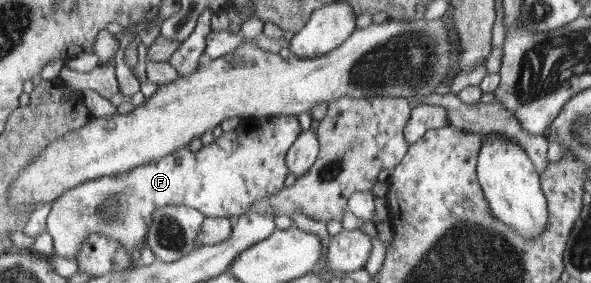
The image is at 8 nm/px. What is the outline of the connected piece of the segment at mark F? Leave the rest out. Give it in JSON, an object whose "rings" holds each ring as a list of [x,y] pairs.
{"rings":[[[297,115],[246,118],[236,130],[223,132],[219,138],[215,138],[209,145],[203,145],[197,152],[193,152],[189,146],[179,148],[173,154],[159,158],[159,161],[149,160],[147,164],[115,174],[113,177],[103,176],[83,182],[82,185],[75,186],[75,189],[67,190],[61,197],[56,198],[51,206],[45,226],[46,232],[53,240],[54,254],[67,259],[75,258],[83,240],[89,234],[110,236],[118,240],[119,247],[125,247],[129,254],[133,249],[141,250],[145,246],[155,209],[167,205],[185,205],[199,210],[205,217],[240,217],[245,212],[250,212],[249,207],[252,207],[256,200],[275,195],[285,188],[285,179],[290,171],[286,156],[301,134]]]}

